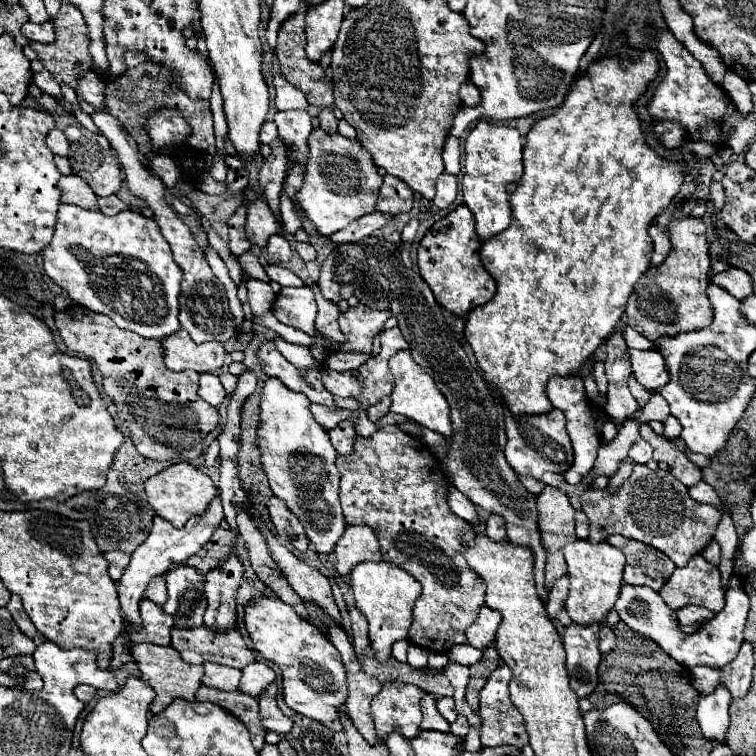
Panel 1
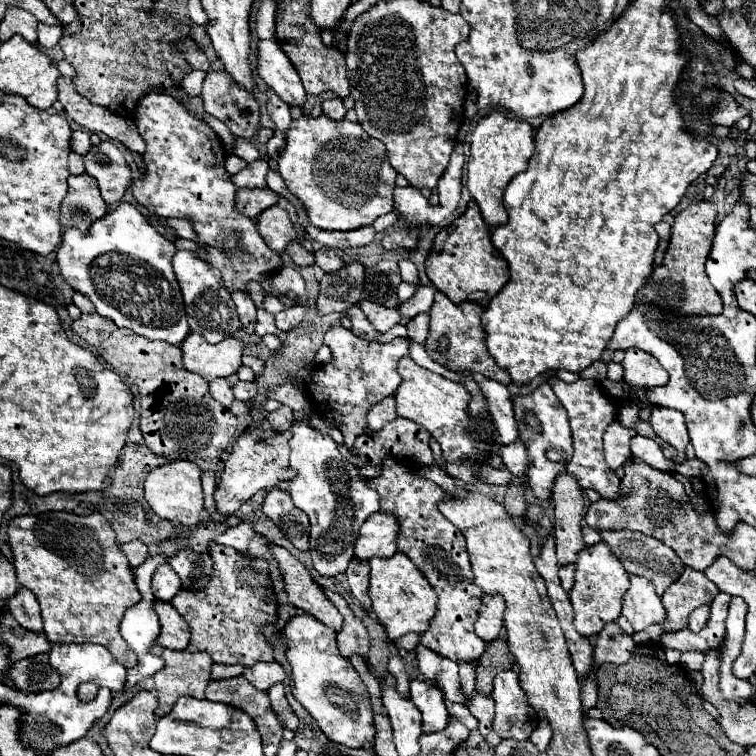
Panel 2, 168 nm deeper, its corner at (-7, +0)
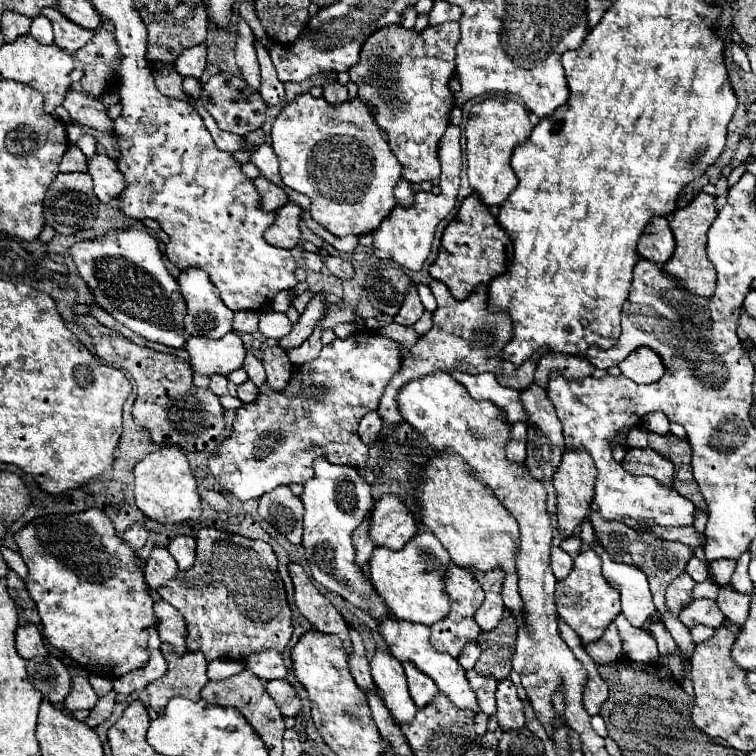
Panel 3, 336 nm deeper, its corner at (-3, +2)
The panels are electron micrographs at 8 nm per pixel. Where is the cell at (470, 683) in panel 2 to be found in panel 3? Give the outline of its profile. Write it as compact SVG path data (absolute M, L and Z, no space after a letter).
M469 643L469 645L463 649L463 653L461 653L461 657L457 659L457 663L459 663L465 671L469 671L469 669L473 669L475 663L479 661L479 655L481 655L479 647L477 647L475 643Z

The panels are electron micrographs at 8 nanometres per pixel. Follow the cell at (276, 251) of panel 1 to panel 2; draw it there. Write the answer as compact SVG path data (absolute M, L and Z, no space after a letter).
M293 241L291 245L287 245L285 253L293 259L295 265L299 267L309 267L309 265L315 265L315 255L311 251L307 251L299 241Z

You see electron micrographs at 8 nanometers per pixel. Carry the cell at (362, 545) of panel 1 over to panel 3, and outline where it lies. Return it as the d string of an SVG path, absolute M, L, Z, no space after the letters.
M383 495L369 513L369 539L375 547L387 547L391 551L403 549L403 545L415 535L417 523L409 507L395 495Z

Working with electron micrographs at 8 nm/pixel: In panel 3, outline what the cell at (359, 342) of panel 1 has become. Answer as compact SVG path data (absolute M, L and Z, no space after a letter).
M419 285L419 297L421 297L421 303L423 303L423 307L427 309L427 311L435 311L435 299L433 299L433 295L431 295L431 289L429 289L429 285Z

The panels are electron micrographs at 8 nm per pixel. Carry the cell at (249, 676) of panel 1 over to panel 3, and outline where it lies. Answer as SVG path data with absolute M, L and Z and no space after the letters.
M261 651L249 655L245 661L245 669L255 673L263 683L269 683L273 679L285 679L287 675L287 667L277 651Z

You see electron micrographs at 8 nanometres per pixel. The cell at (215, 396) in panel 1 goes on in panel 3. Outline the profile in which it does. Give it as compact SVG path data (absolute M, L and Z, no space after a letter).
M213 375L209 389L211 389L215 395L219 395L219 397L227 395L227 377L223 377L223 375Z

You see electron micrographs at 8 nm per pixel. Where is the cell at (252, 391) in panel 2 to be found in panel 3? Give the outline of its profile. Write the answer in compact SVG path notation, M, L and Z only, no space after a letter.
M249 379L237 387L237 397L239 397L243 403L255 401L257 395L259 395L259 389L257 389L257 387L253 385L253 381L249 381Z

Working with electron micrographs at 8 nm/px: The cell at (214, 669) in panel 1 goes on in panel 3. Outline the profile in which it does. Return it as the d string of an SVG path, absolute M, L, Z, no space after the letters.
M215 659L209 663L209 669L207 669L207 675L209 679L213 681L219 681L219 679L227 679L239 671L243 671L245 665L241 661L227 661L227 659Z

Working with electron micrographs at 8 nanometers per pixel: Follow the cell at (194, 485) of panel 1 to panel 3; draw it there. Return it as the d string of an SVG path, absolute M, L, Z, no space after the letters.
M161 447L149 453L135 467L135 503L151 519L167 525L197 521L201 517L201 497L195 475L179 447Z

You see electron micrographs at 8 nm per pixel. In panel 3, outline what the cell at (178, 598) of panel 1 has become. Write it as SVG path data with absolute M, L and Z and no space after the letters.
M175 537L167 549L175 557L179 571L187 571L195 563L195 539L193 537Z

